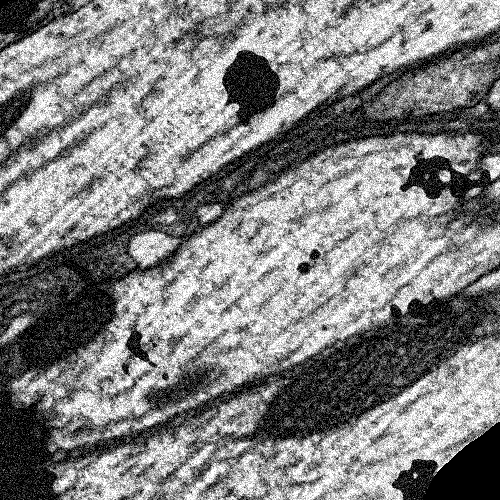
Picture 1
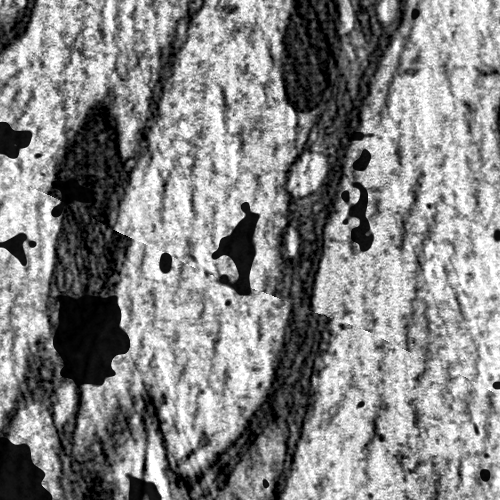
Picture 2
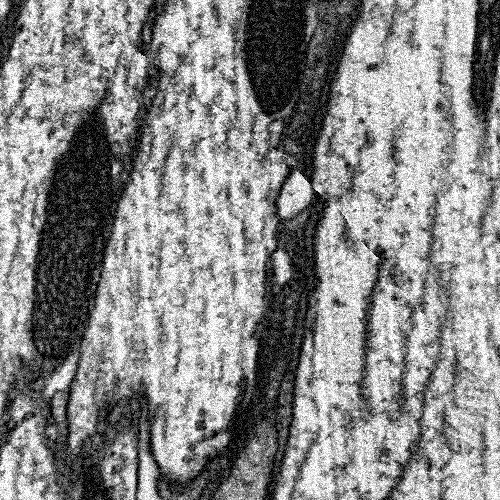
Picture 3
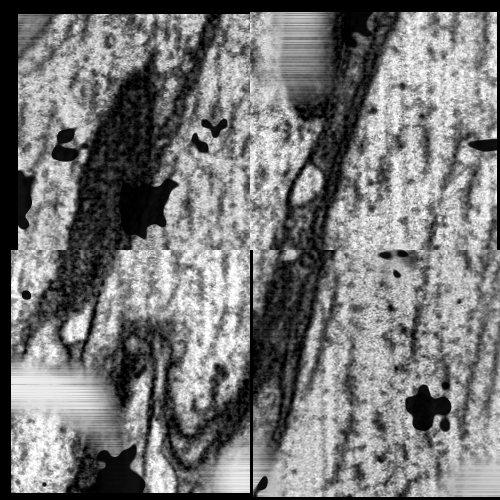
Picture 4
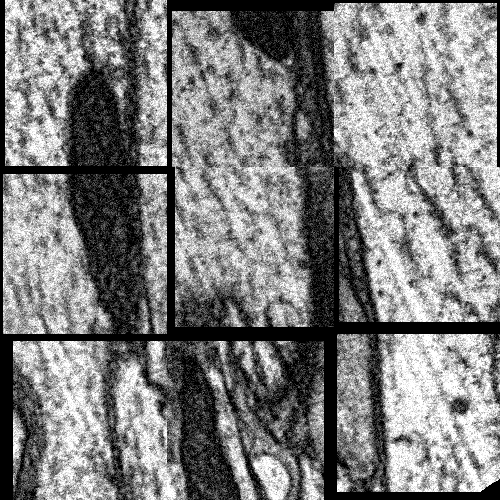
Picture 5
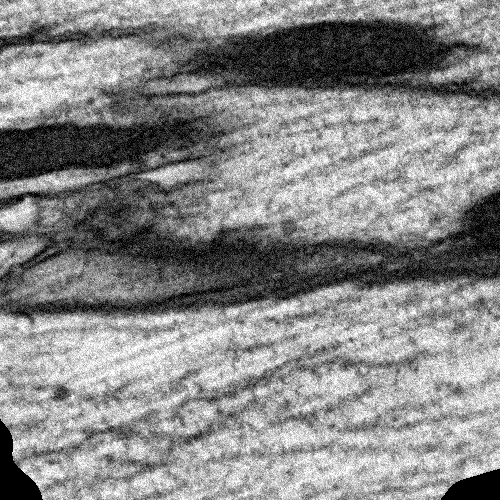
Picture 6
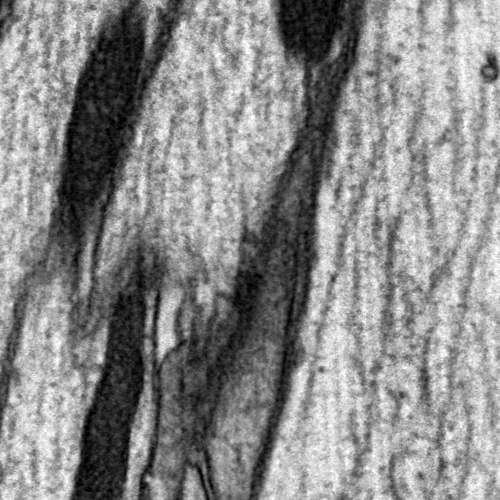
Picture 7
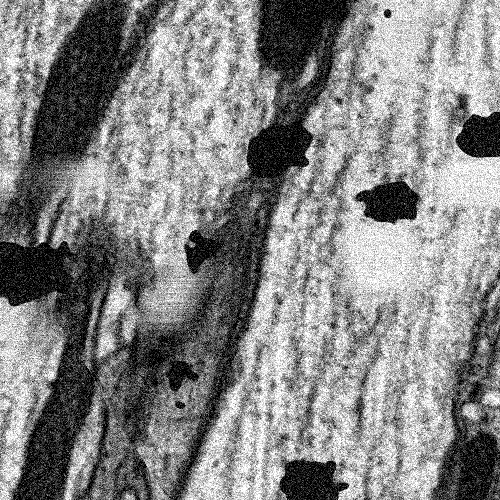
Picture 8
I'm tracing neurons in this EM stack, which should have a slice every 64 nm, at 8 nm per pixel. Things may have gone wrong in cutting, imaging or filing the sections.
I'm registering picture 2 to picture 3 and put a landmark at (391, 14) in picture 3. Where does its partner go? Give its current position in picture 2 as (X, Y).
(427, 18)

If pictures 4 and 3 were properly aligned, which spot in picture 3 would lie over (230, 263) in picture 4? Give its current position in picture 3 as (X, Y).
(208, 294)

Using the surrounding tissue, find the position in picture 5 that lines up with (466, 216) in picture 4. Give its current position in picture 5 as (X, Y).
(457, 85)

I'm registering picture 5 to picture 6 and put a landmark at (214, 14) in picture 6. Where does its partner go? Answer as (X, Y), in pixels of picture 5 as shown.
(68, 295)

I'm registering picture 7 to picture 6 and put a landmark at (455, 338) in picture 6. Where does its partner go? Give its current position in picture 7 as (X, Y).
(404, 109)

